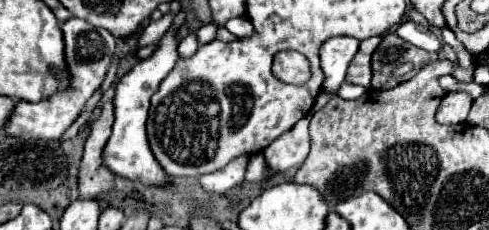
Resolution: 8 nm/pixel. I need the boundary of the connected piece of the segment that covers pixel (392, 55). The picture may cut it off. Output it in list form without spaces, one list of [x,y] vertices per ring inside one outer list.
[[[395,33],[385,35],[385,39],[379,43],[379,47],[375,49],[371,57],[371,71],[373,71],[371,89],[383,91],[383,89],[393,89],[395,85],[399,85],[399,79],[391,77],[391,73],[395,67],[409,61],[415,65],[413,71],[419,71],[423,65],[437,61],[437,53],[415,49],[407,45],[407,41],[399,39]]]

